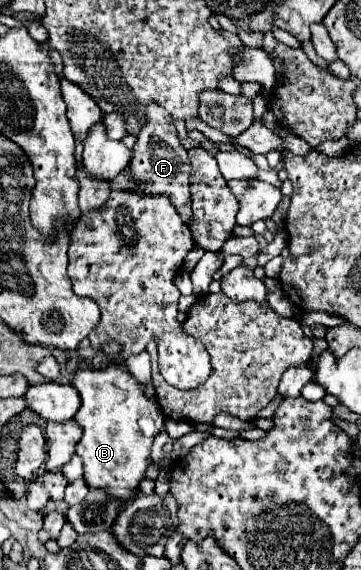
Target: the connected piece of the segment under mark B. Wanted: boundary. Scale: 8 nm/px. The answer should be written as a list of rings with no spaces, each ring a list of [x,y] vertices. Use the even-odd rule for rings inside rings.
[[[108,365],[106,369],[80,369],[72,385],[82,397],[76,423],[84,429],[76,455],[84,461],[84,481],[90,491],[102,491],[118,501],[130,501],[138,495],[140,483],[146,479],[150,465],[150,449],[154,437],[162,431],[164,415],[150,401],[136,379],[124,365]]]

